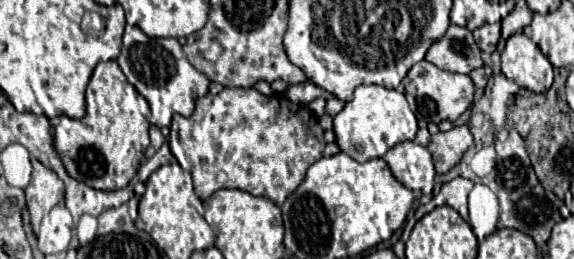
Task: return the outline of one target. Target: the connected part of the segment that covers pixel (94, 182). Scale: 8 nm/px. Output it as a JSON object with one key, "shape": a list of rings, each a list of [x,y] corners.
{"shape":[[[116,60],[100,62],[90,78],[90,84],[86,88],[86,116],[80,120],[62,116],[60,124],[56,126],[54,132],[54,146],[60,154],[60,160],[64,162],[68,174],[76,178],[78,182],[84,182],[90,188],[96,190],[120,190],[128,186],[128,182],[136,176],[142,154],[146,152],[150,144],[148,117],[150,116],[150,106],[138,92],[136,88],[126,80],[122,74],[120,66]]]}

